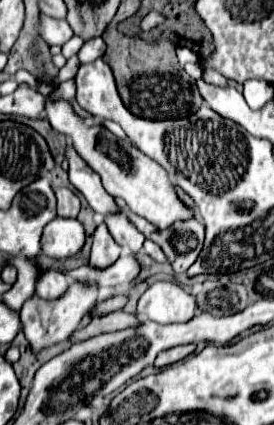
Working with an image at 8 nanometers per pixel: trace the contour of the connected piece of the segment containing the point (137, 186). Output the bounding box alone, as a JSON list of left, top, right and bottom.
[46,100,194,230]

